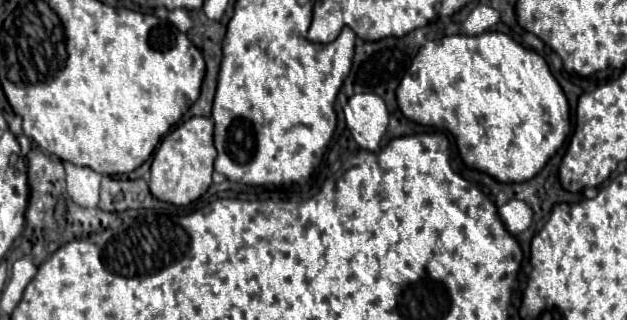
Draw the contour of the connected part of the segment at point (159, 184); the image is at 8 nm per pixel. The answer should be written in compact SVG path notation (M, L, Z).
M191 117L175 127L159 145L151 163L149 189L159 201L173 205L189 205L197 201L213 183L213 163L217 149L213 143L213 121L207 117Z

